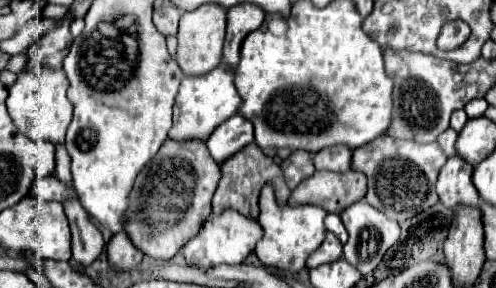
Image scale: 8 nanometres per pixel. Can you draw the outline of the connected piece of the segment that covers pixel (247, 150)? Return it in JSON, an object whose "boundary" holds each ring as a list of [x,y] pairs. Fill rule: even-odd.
{"boundary":[[[255,142],[251,146],[245,146],[241,152],[237,152],[235,156],[231,156],[229,160],[225,160],[221,164],[221,182],[217,186],[217,192],[213,196],[213,214],[221,214],[223,210],[237,210],[239,214],[245,214],[247,218],[253,218],[257,220],[259,216],[259,206],[257,206],[257,200],[259,200],[259,194],[261,194],[261,188],[265,184],[271,184],[275,188],[275,198],[281,200],[281,204],[285,206],[287,204],[287,198],[289,198],[289,188],[283,180],[283,172],[279,168],[279,164],[275,164],[269,156],[265,156],[261,152],[259,146],[255,146]]]}

